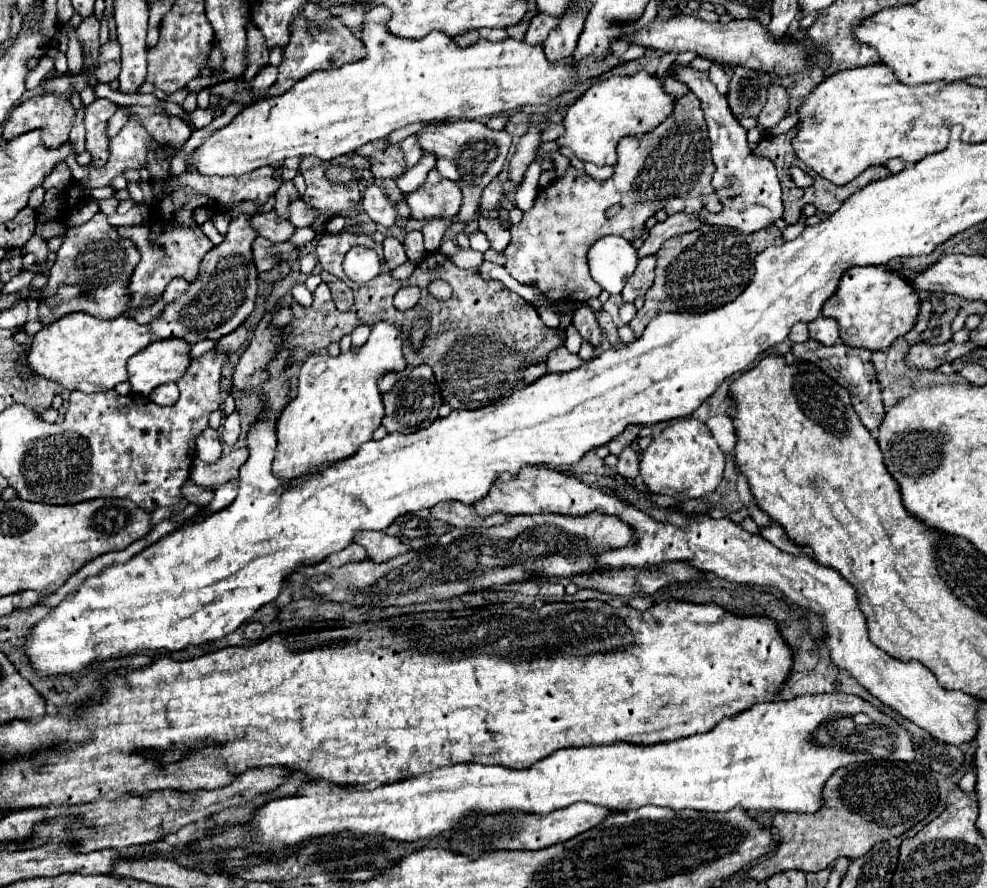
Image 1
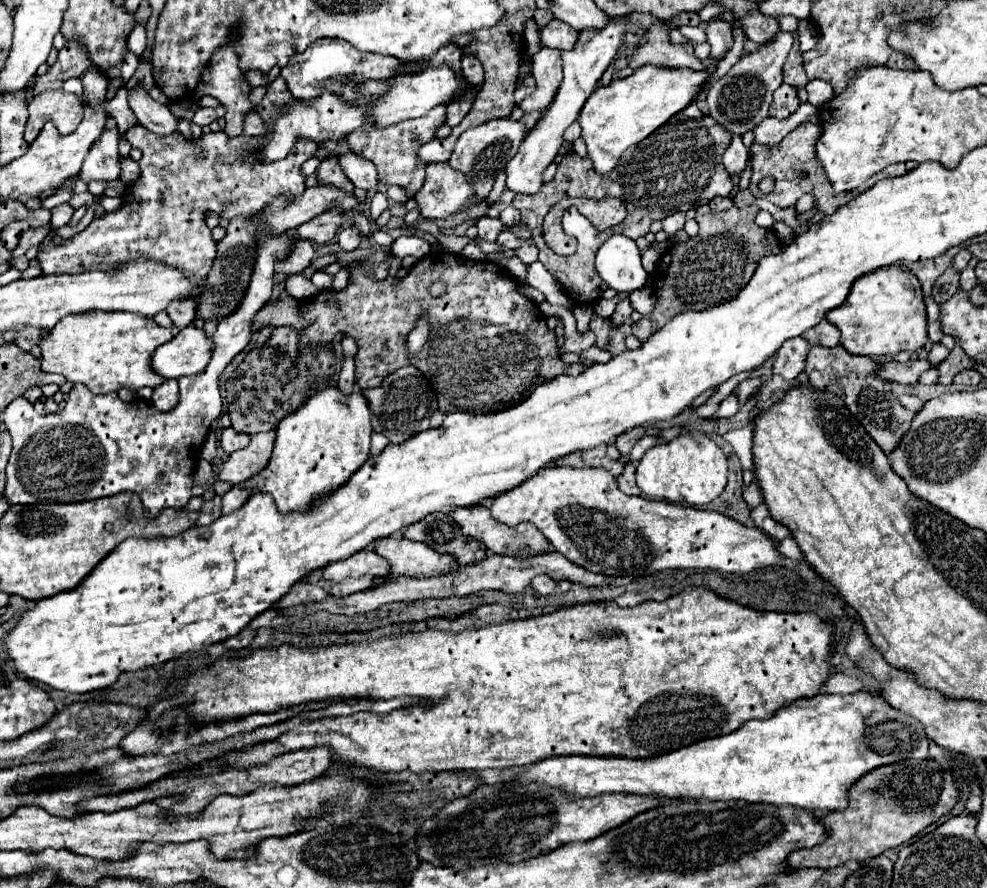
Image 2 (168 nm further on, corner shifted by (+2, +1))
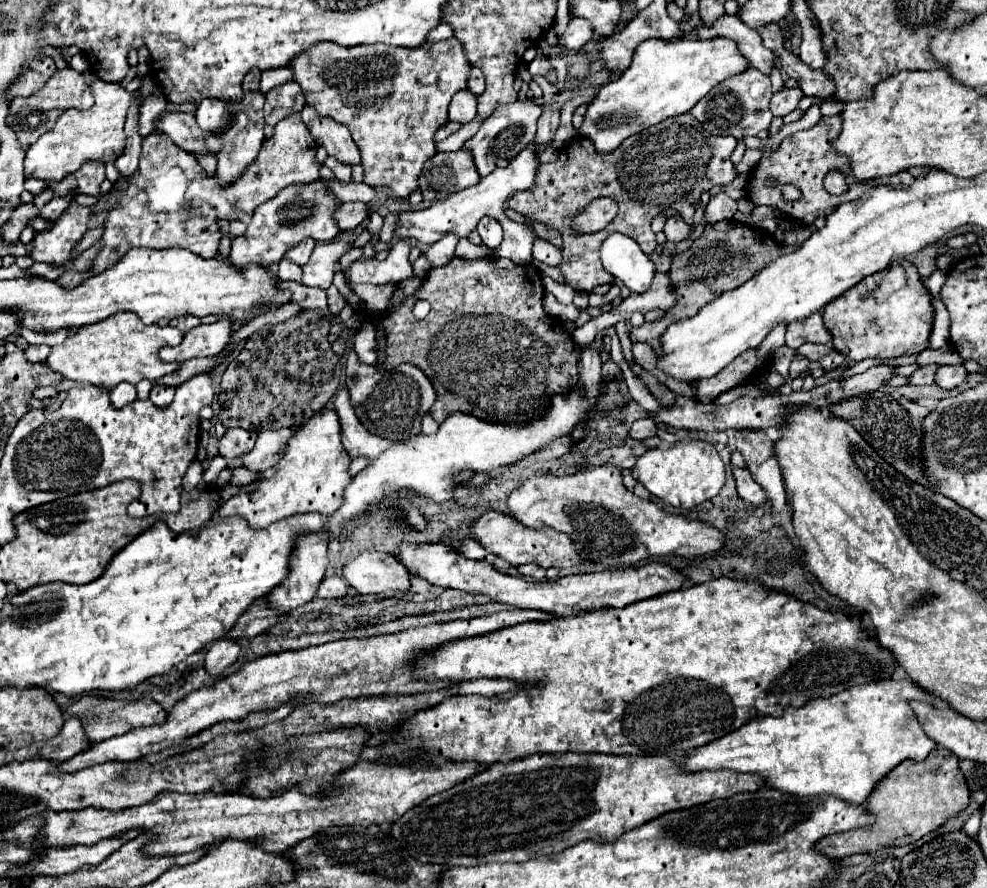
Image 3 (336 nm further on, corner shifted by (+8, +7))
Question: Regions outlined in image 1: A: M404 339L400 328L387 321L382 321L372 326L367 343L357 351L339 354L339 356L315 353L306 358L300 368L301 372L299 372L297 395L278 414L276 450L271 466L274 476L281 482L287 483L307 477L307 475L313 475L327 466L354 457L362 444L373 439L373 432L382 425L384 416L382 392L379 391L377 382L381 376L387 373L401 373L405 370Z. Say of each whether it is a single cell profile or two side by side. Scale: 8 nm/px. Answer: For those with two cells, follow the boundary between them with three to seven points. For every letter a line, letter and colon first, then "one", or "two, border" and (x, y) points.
A: one

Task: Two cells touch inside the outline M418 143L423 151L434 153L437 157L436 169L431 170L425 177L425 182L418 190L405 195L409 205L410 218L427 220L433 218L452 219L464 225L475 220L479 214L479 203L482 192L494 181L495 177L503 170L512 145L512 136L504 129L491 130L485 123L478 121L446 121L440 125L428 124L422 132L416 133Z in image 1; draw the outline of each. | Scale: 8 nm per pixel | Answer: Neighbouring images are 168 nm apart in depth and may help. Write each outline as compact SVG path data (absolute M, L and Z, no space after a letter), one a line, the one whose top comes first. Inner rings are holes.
M446 121L440 125L428 124L422 132L416 133L418 143L423 151L434 153L437 157L436 169L441 176L448 178L456 185L460 185L462 189L462 209L455 217L456 222L461 222L464 225L475 220L479 214L479 203L482 198L482 192L487 186L494 181L495 177L503 170L503 165L507 160L507 153L509 153L512 145L512 136L504 129L491 130L487 128L485 123L478 121Z
M433 169L418 190L405 195L405 200L411 209L410 218L423 221L433 218L455 220L462 209L462 189Z

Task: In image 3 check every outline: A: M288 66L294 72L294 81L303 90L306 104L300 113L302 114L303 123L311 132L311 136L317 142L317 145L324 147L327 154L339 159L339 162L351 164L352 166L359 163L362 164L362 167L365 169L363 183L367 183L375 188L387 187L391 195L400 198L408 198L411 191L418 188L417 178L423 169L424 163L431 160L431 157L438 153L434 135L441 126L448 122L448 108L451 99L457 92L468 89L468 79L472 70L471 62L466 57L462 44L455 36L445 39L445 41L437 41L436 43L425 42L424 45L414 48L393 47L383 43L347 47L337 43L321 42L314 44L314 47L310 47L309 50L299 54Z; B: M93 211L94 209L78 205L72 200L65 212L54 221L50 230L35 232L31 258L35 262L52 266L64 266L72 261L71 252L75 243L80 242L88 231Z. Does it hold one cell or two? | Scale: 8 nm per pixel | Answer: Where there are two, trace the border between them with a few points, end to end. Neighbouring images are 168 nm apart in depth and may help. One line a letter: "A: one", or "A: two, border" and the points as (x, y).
A: two, border (305, 104), (310, 105), (320, 114), (341, 122), (347, 128), (359, 151), (361, 163)
B: one

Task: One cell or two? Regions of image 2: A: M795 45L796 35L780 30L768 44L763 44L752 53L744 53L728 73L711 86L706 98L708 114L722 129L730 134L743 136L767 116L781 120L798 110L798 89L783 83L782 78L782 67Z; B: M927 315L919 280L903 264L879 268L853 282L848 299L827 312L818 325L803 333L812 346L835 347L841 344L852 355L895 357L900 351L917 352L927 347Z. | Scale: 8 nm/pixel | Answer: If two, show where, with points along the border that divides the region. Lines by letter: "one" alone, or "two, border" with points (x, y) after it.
A: two, border (783, 83), (773, 92), (768, 107), (769, 115)
B: two, border (825, 318), (839, 332), (840, 343)

